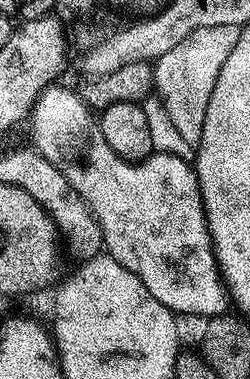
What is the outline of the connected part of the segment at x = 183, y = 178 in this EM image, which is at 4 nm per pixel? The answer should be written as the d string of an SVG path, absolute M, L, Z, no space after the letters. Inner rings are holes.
M58 85L45 87L32 104L31 145L43 158L50 160L50 164L54 164L58 172L70 180L74 192L86 200L102 228L106 253L118 260L122 268L134 272L134 276L146 284L146 292L150 292L158 304L170 308L177 316L193 314L203 320L219 318L229 309L230 295L216 262L216 252L212 249L212 237L208 231L195 169L173 154L154 152L142 162L127 162L125 158L118 157L114 148L106 144L106 136L102 136L99 121L94 120L93 111L79 93Z

